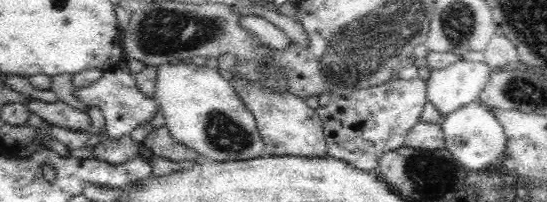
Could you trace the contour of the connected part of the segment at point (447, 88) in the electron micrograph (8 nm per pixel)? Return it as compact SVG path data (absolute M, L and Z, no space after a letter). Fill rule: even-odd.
M461 58L458 62L446 68L427 72L427 100L438 111L440 115L439 122L442 122L446 115L458 110L458 107L466 106L472 101L476 101L491 71L486 62L469 62Z

